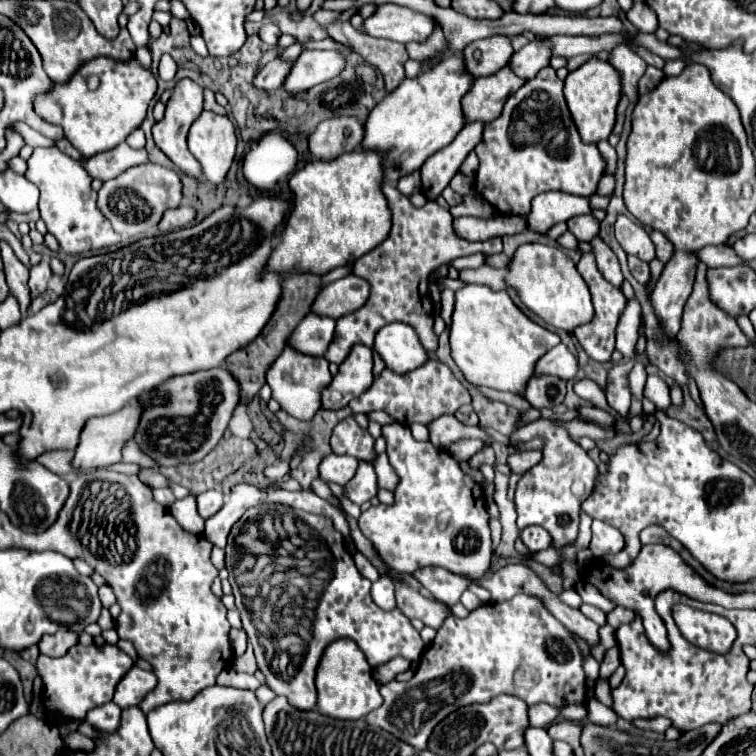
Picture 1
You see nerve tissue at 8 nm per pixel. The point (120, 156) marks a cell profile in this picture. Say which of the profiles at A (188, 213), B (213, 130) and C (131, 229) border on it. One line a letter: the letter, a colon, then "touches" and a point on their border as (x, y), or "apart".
A: apart
B: apart
C: touches (125, 170)

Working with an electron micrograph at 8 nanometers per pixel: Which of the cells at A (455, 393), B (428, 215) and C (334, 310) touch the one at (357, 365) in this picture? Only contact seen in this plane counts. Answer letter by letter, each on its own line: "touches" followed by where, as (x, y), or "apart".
A: touches (362, 392)
B: touches (352, 347)
C: apart

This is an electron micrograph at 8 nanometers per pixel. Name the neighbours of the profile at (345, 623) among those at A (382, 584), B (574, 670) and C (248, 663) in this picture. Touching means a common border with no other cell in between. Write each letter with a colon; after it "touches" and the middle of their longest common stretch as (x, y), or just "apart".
A: touches (376, 603)
B: touches (421, 654)
C: touches (254, 654)

